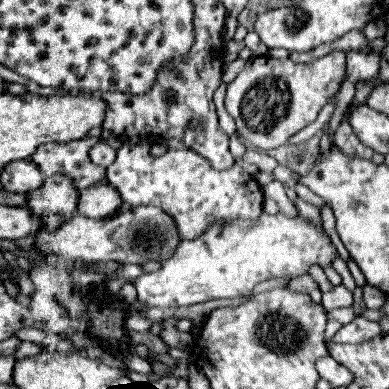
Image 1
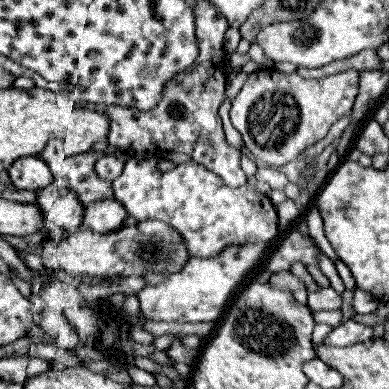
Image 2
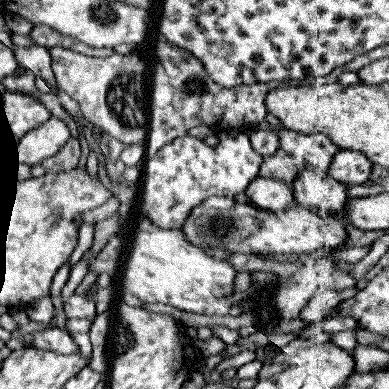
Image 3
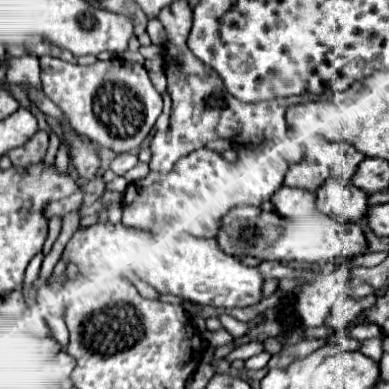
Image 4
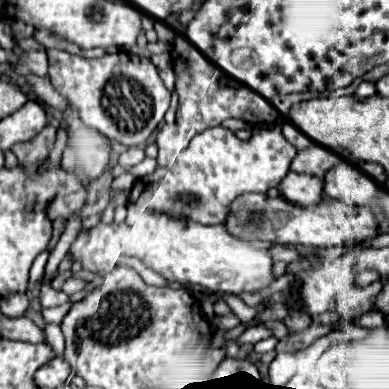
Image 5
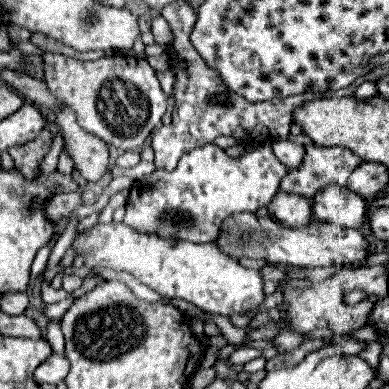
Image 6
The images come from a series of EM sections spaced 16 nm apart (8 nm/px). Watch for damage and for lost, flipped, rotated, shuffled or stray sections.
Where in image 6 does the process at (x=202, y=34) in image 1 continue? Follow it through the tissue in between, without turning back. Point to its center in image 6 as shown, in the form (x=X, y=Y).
(x=205, y=108)

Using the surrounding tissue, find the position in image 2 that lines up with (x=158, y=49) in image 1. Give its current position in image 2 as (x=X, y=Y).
(x=162, y=61)

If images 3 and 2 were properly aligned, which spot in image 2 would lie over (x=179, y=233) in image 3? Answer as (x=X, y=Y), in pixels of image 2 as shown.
(x=190, y=261)

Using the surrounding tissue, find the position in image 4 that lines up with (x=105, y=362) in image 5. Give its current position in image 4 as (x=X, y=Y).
(x=101, y=374)

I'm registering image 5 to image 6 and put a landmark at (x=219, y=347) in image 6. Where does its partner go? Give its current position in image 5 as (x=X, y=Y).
(x=231, y=327)

